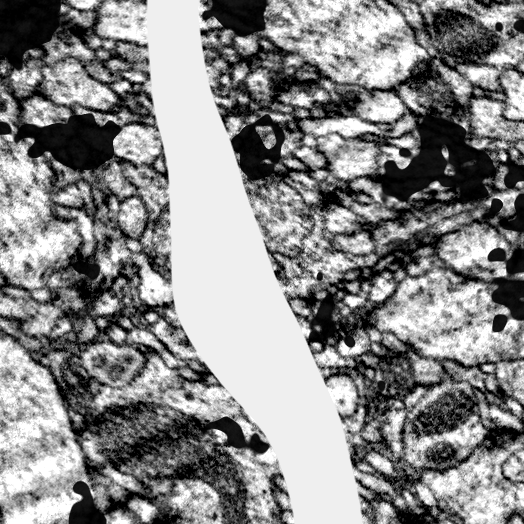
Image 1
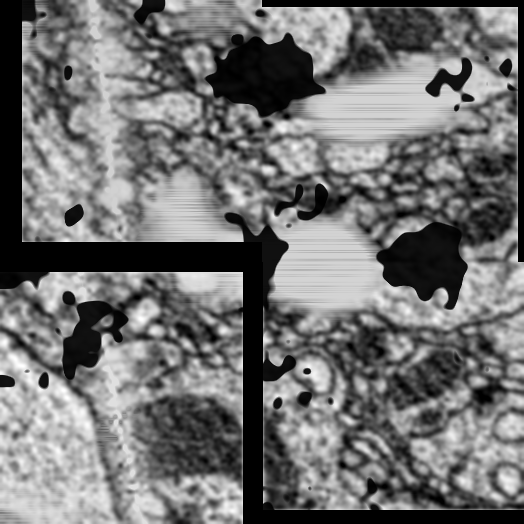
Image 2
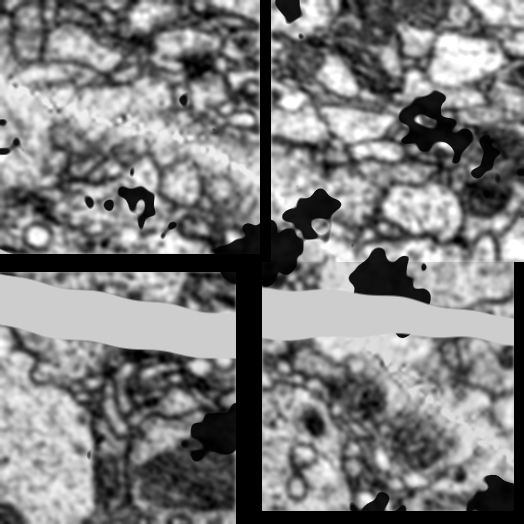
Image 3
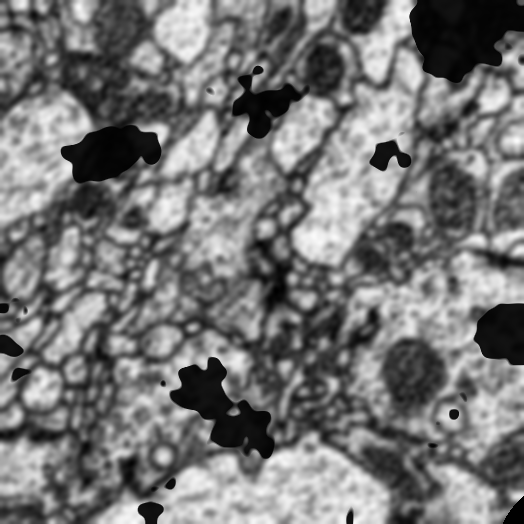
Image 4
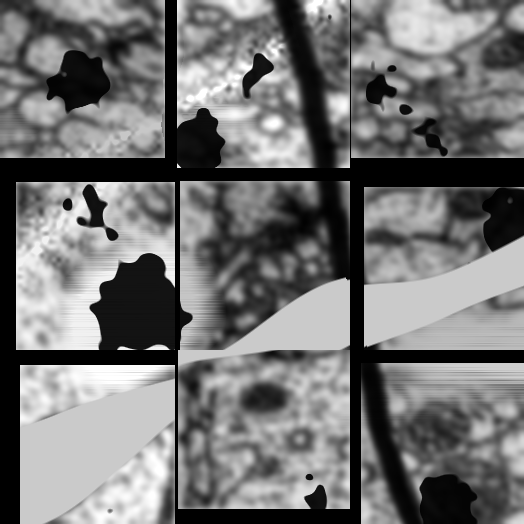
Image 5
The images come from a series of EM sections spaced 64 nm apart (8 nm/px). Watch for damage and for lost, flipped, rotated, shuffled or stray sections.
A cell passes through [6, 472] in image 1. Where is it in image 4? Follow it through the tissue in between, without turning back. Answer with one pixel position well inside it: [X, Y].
[307, 504]

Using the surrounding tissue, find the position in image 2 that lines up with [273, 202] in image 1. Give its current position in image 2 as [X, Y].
[256, 179]

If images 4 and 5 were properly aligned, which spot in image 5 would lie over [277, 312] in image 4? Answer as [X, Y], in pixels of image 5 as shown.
[274, 250]

